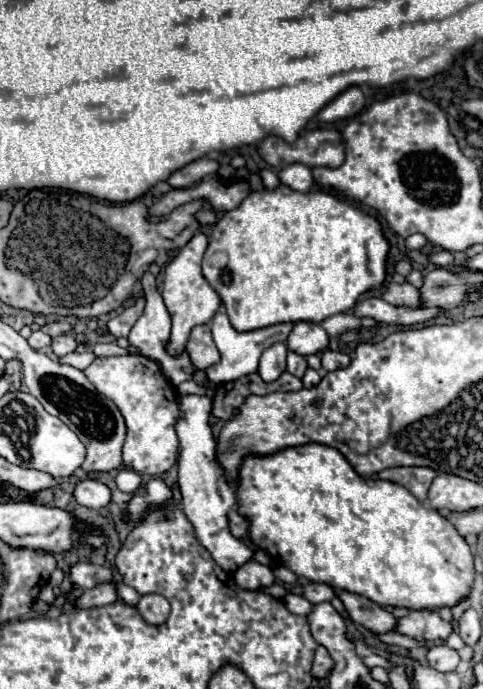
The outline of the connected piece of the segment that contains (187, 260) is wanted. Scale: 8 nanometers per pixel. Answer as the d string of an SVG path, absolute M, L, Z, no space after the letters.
M199 232L165 266L163 300L165 300L165 306L167 306L167 310L171 314L171 320L173 320L171 336L169 336L169 342L165 346L165 352L169 352L169 356L183 354L191 328L197 326L197 324L207 324L221 304L217 292L207 284L207 280L201 274L201 260L203 260L205 250L207 250L207 236Z

